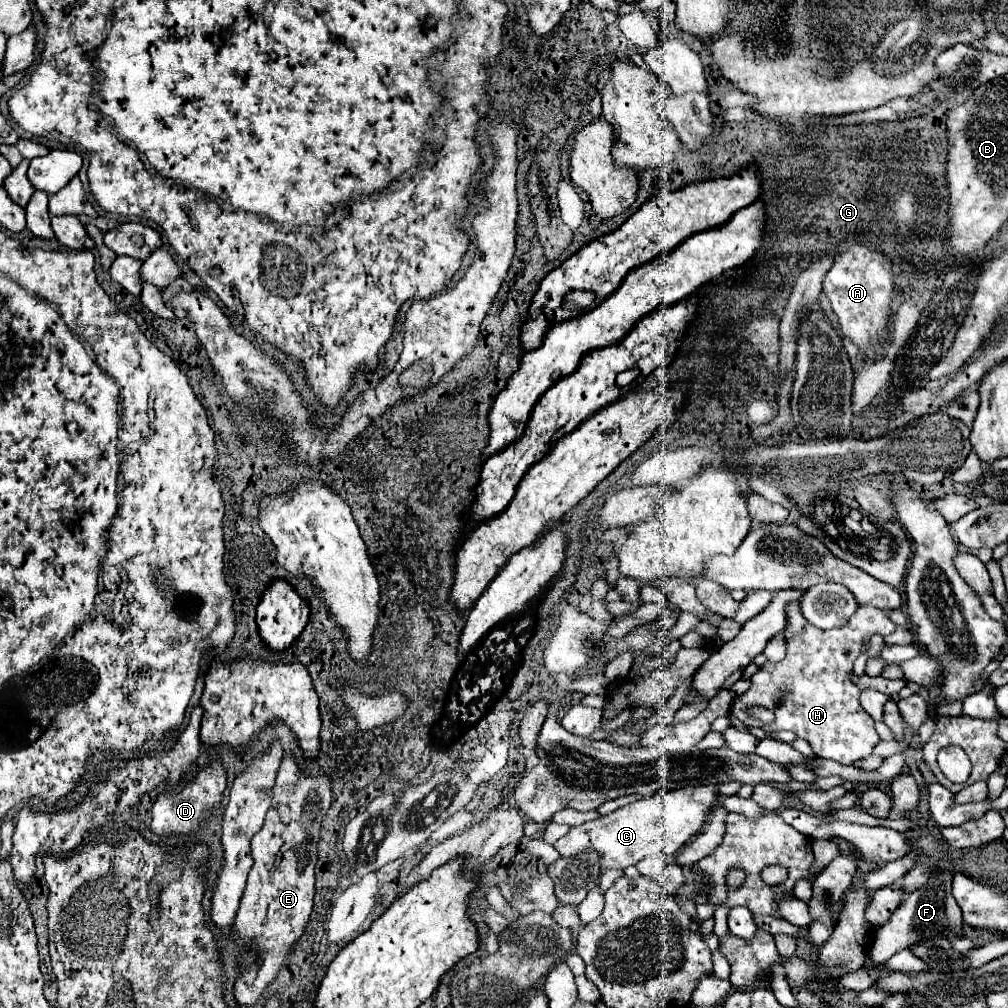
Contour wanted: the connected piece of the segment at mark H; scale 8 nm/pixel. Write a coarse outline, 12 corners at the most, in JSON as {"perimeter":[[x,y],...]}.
{"perimeter":[[859,606],[843,628],[807,624],[785,638],[731,714],[775,712],[839,764],[879,744],[851,680],[865,636],[887,636],[885,610]]}

